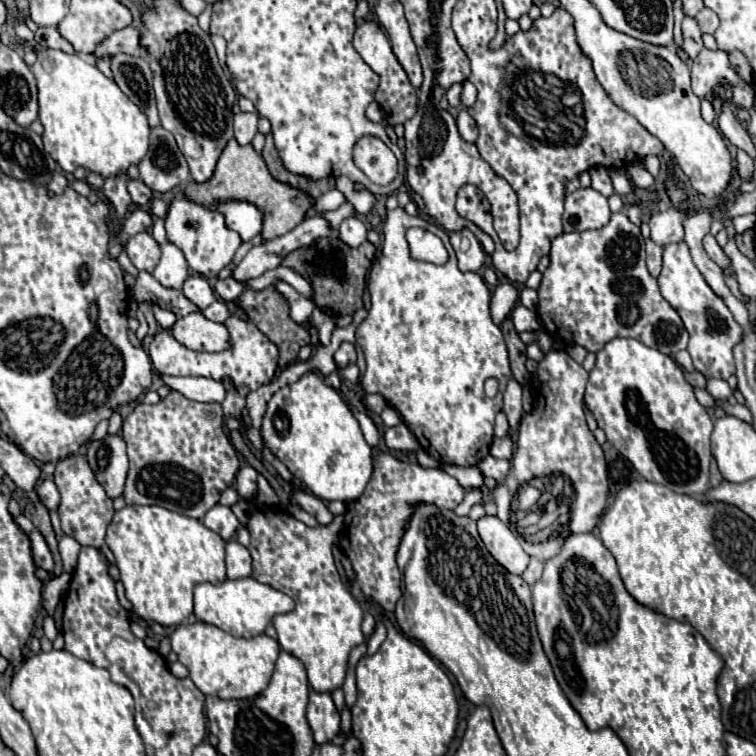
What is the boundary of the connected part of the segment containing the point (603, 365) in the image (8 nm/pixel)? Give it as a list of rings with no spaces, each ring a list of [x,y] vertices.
[[[633,338],[611,340],[601,352],[597,352],[597,364],[591,370],[585,390],[585,406],[597,420],[597,426],[605,432],[607,442],[611,442],[645,480],[687,496],[701,496],[709,490],[709,438],[713,432],[713,420],[697,402],[691,384],[683,376],[683,370],[669,356],[647,348]]]

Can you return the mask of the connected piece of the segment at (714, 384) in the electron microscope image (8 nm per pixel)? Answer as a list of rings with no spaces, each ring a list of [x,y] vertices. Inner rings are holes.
[[[710,378],[707,380],[706,390],[715,398],[728,400],[733,392],[727,381],[721,379]]]

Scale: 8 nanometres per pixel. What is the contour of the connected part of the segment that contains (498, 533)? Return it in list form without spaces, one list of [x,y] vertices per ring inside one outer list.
[[[483,516],[477,520],[479,536],[489,554],[511,574],[521,576],[529,566],[529,554],[521,548],[511,530],[497,516]]]

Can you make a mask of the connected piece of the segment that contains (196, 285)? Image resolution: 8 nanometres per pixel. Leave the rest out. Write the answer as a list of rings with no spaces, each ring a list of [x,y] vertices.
[[[189,276],[181,288],[185,298],[189,298],[199,310],[205,310],[211,302],[215,302],[215,292],[203,276]]]

